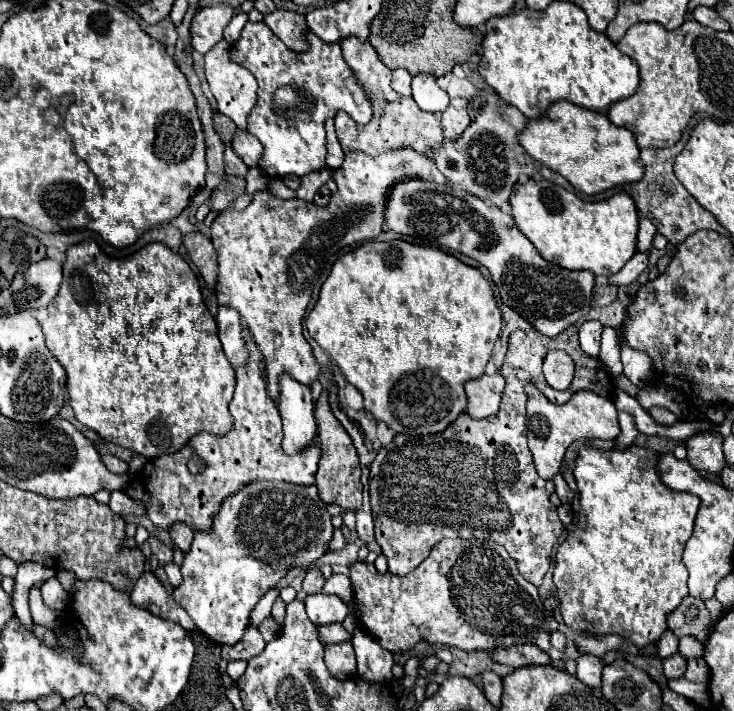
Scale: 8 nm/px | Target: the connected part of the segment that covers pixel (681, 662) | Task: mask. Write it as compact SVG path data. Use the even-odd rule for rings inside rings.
M674 654L664 660L664 674L666 678L682 678L686 670L686 658L682 654Z

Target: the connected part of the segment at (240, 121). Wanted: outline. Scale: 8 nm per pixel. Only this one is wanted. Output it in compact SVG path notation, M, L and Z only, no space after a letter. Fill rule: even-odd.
M220 40L208 54L206 54L206 80L210 84L210 90L218 102L218 108L222 114L230 116L240 130L248 128L248 114L256 104L256 78L236 64L230 58L230 44L226 40Z

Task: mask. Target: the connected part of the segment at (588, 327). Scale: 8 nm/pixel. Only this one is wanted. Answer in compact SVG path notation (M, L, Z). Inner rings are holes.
M584 322L580 326L580 346L592 358L598 358L600 354L600 334L602 334L600 322Z

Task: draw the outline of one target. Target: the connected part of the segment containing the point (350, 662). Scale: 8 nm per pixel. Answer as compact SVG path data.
M338 642L338 644L328 644L326 646L326 656L324 662L330 670L330 674L338 680L348 680L356 676L356 660L354 660L354 648L352 642Z

